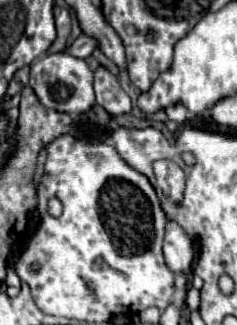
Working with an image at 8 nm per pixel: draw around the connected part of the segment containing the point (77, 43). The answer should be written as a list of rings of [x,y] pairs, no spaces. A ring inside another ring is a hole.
[[[80,34],[70,46],[66,46],[64,52],[70,54],[70,56],[76,56],[76,58],[88,58],[96,48],[98,48],[98,42],[94,38]]]

